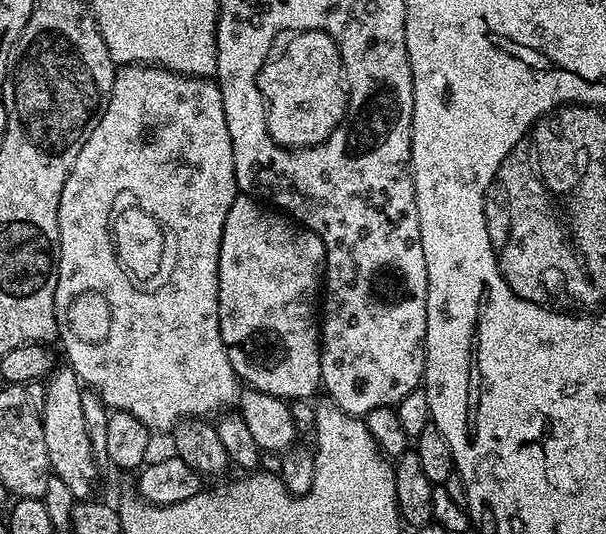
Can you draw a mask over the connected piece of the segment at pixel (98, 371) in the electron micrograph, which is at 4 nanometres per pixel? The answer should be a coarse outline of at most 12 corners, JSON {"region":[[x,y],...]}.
{"region":[[115,69],[60,196],[57,341],[152,432],[217,415],[217,81]]}

